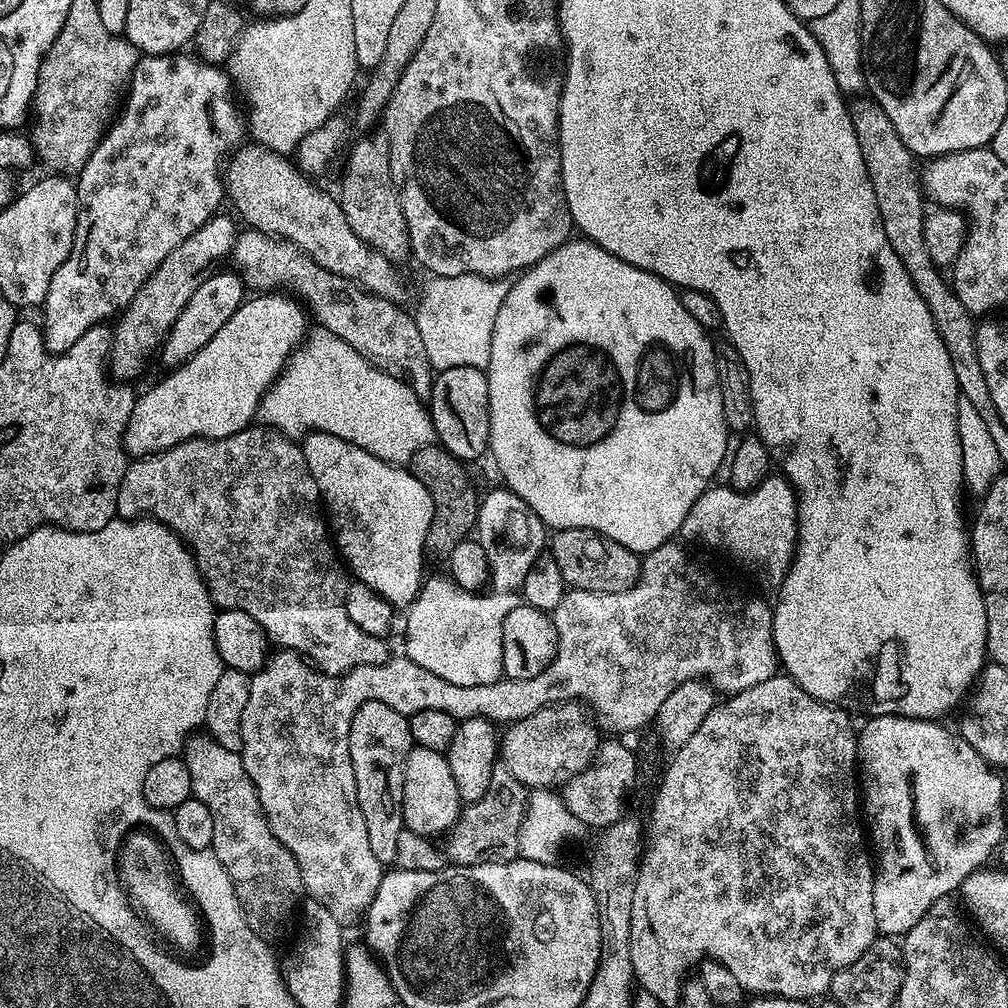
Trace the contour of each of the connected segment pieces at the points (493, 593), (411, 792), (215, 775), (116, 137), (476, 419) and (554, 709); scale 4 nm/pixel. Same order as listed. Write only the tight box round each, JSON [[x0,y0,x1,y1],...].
[[403,487,546,686],[402,747,462,838],[182,734,305,938],[42,51,240,354],[430,366,490,462],[499,702,602,789]]

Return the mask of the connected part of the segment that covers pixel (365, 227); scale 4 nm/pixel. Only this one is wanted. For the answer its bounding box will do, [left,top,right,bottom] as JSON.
[338,130,409,262]

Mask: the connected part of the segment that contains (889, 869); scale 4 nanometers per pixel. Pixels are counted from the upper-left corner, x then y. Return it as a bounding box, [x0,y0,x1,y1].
[856,716,1006,938]

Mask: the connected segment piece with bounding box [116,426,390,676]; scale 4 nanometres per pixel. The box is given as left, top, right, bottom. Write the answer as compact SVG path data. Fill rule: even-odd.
M249 426L238 434L230 434L226 438L217 440L187 440L165 452L155 452L153 456L141 456L133 459L128 465L126 474L122 478L122 486L118 486L118 502L116 515L121 520L139 521L141 518L151 518L159 521L164 528L173 532L188 546L196 569L204 580L205 587L217 609L242 610L258 622L265 636L277 649L289 652L299 652L307 658L319 671L328 676L343 676L362 666L378 666L390 659L388 640L383 636L366 634L366 630L358 630L354 622L350 622L350 614L346 614L346 590L350 583L350 576L342 567L334 541L330 535L329 525L326 523L325 513L322 511L322 501L318 482L314 482L314 474L310 474L310 466L306 466L304 449L293 437L286 436L277 428L267 426Z

